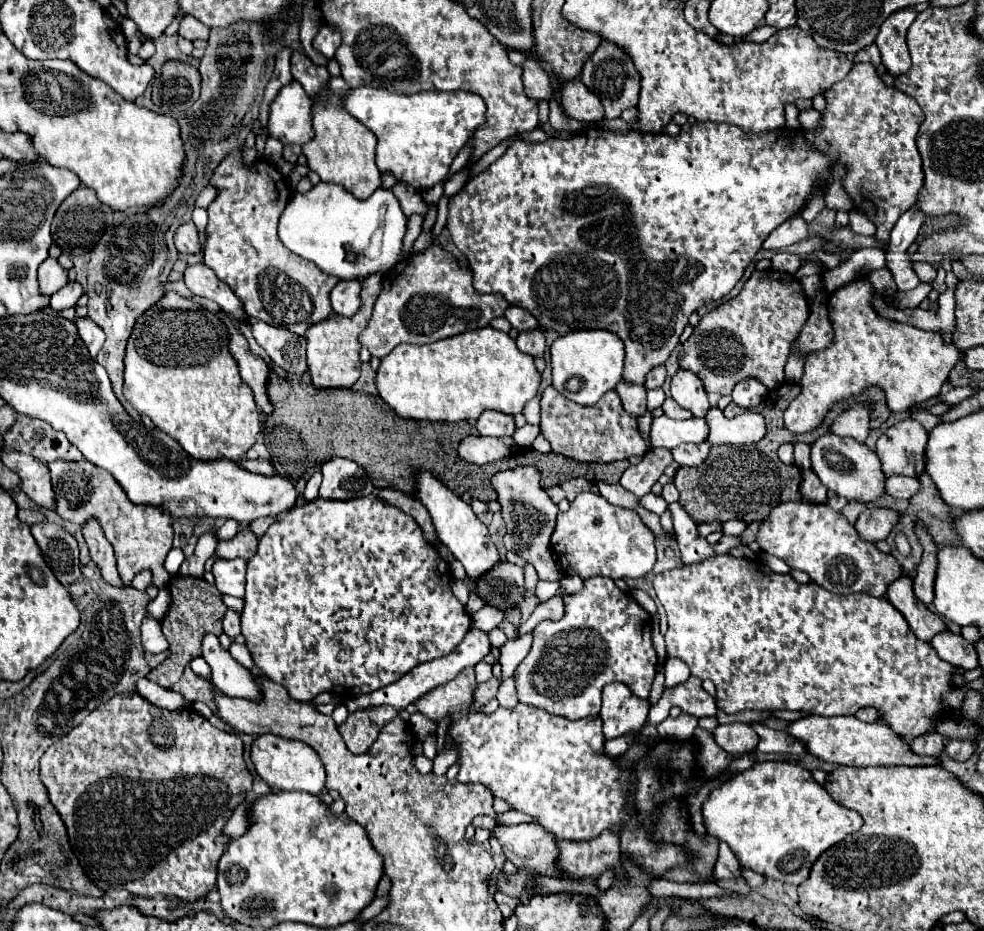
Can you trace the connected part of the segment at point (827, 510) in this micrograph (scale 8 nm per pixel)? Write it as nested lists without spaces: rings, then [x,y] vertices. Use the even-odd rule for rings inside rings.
[[[805,500],[777,504],[769,516],[759,522],[757,542],[763,552],[785,560],[791,568],[807,572],[815,584],[833,594],[861,592],[881,598],[887,586],[903,574],[893,554],[879,552],[873,542],[861,540],[845,516],[827,504],[811,504]]]

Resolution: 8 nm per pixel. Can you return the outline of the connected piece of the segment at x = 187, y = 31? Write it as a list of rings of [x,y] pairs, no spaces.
[[[185,14],[183,20],[179,22],[177,34],[183,36],[183,38],[187,38],[187,40],[197,40],[197,38],[207,40],[207,38],[209,38],[209,28],[207,28],[205,24],[201,24],[199,20],[195,20],[193,16]]]

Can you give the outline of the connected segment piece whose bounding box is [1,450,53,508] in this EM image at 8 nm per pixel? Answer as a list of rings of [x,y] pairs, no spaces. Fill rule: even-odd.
[[[1,452],[3,464],[17,472],[21,480],[21,490],[41,508],[53,508],[53,488],[47,466],[37,458],[23,452]]]

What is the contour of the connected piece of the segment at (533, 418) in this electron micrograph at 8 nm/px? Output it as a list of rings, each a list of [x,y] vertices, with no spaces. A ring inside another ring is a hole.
[[[533,398],[533,402],[527,402],[523,408],[523,416],[529,424],[539,424],[539,398]]]

